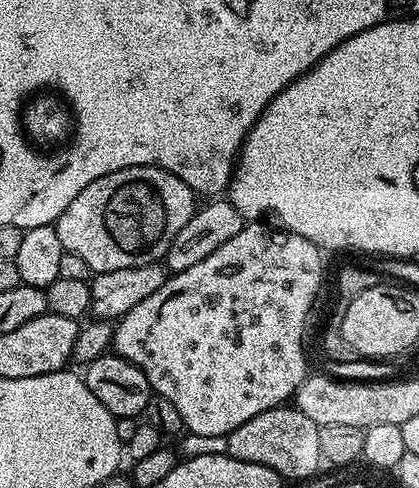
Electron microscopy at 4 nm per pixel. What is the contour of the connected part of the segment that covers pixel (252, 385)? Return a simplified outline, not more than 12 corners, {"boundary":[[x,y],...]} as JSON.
{"boundary":[[263,223],[171,273],[113,349],[197,436],[307,380],[320,246]]}

